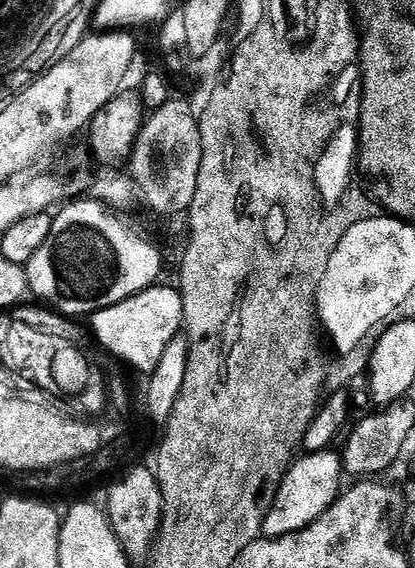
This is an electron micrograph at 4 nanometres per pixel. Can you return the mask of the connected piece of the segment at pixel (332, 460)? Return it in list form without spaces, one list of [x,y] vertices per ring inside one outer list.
[[[337,452],[306,453],[299,456],[287,469],[286,478],[278,484],[278,494],[262,524],[263,534],[273,539],[299,533],[320,519],[320,515],[324,515],[324,511],[328,511],[339,498],[338,480],[341,477],[344,477],[344,470],[341,456]]]

